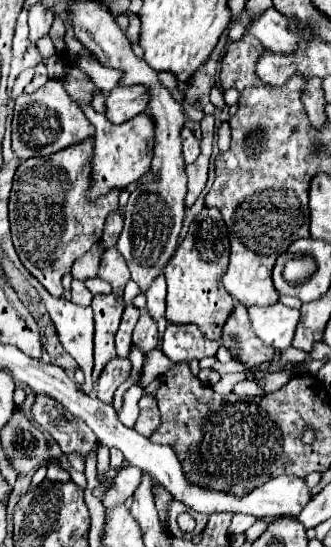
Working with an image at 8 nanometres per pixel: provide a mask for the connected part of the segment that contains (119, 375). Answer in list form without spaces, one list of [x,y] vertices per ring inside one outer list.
[[[115,358],[113,362],[109,362],[109,366],[105,366],[105,370],[101,372],[101,378],[99,378],[97,388],[95,388],[95,396],[101,402],[111,404],[113,392],[119,388],[119,384],[123,384],[127,380],[129,372],[131,372],[129,358]]]

